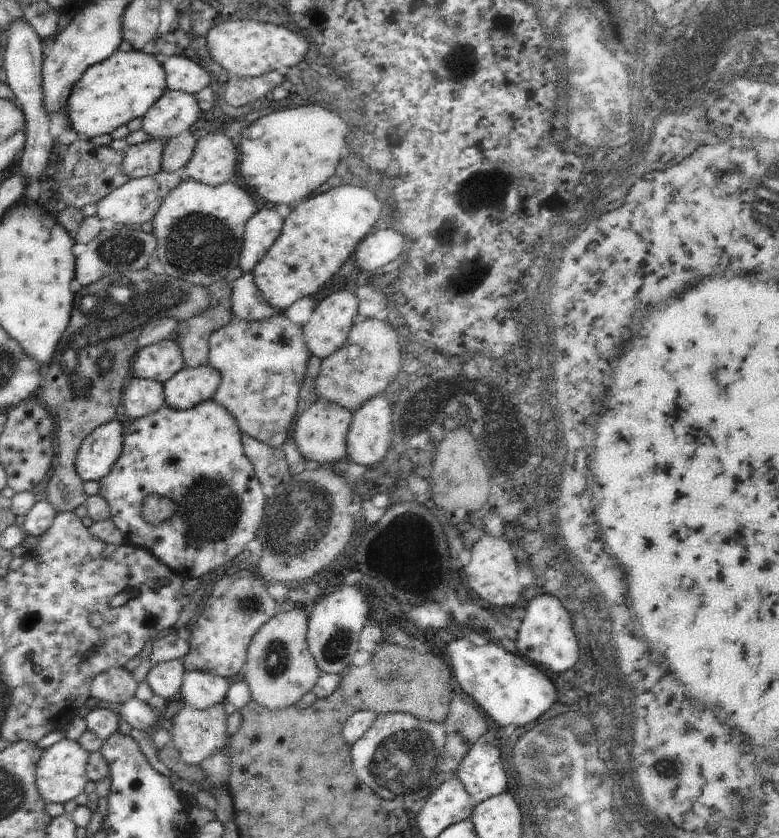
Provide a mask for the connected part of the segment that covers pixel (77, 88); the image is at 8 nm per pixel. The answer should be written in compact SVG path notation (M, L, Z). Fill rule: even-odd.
M133 48L128 52L116 49L106 60L86 69L72 87L66 105L74 130L91 139L110 134L138 116L142 118L166 90L165 70L155 54L142 49Z

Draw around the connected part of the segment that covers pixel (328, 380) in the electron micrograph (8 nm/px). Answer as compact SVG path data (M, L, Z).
M366 317L363 322L353 324L344 346L321 363L315 385L318 398L355 413L366 401L384 393L401 372L402 346L398 338L397 330L388 321L378 317Z

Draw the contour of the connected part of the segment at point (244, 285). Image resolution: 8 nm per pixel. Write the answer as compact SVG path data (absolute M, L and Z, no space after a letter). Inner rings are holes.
M253 273L243 275L231 285L231 311L234 317L248 322L267 321L286 313L273 307L256 286Z

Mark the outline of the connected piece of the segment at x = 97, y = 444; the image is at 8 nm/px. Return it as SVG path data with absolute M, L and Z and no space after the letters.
M114 418L94 429L80 445L76 454L75 469L86 480L99 481L105 477L118 460L122 450L123 427Z

